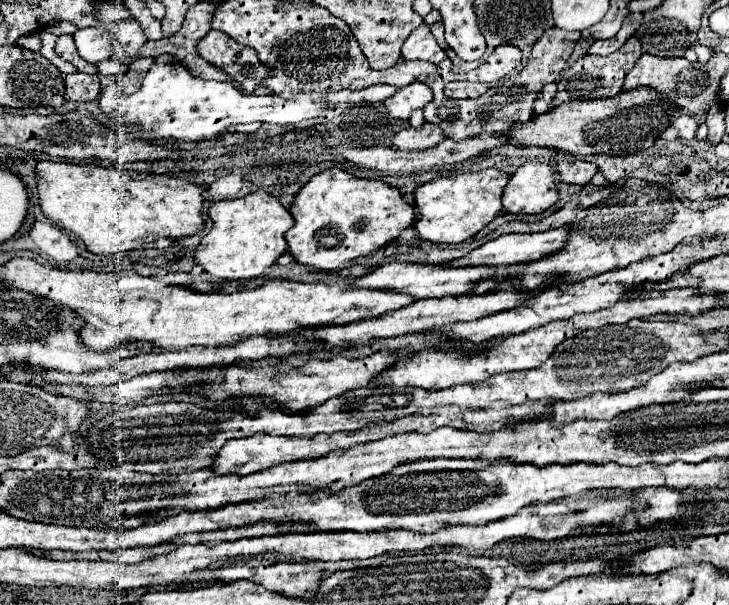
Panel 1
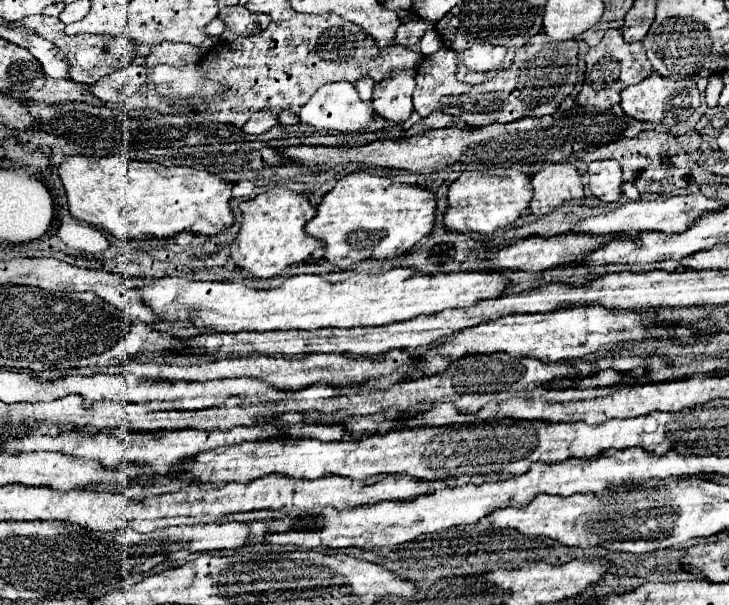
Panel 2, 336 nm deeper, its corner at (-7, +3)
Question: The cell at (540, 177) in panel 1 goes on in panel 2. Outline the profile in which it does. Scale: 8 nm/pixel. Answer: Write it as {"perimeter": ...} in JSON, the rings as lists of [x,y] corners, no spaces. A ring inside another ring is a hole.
{"perimeter":[[[546,162],[546,164],[542,166],[542,170],[532,176],[532,188],[534,188],[534,196],[532,196],[532,200],[530,200],[530,212],[536,214],[536,216],[550,214],[550,212],[552,212],[556,206],[560,206],[562,202],[584,196],[582,178],[580,178],[576,166],[572,166],[572,164],[568,164],[568,162]]]}

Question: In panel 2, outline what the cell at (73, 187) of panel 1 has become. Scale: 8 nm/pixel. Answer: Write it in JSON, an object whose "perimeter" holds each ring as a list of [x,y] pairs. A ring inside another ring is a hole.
{"perimeter":[[[68,156],[58,168],[60,180],[66,190],[70,214],[86,224],[98,226],[119,240],[144,238],[172,238],[180,232],[192,234],[218,234],[232,226],[234,216],[230,212],[230,186],[220,176],[196,170],[190,166],[162,166],[158,162],[128,160],[124,156]]]}

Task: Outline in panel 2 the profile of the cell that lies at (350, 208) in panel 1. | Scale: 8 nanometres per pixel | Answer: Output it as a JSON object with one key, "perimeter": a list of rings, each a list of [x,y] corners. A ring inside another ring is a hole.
{"perimeter":[[[352,172],[336,182],[336,186],[324,194],[322,202],[316,206],[316,216],[306,224],[306,234],[314,236],[324,244],[324,258],[346,270],[354,262],[368,258],[396,258],[408,252],[414,244],[418,244],[434,226],[436,198],[430,190],[412,186],[412,184],[396,184],[384,176],[372,176],[368,172]]]}

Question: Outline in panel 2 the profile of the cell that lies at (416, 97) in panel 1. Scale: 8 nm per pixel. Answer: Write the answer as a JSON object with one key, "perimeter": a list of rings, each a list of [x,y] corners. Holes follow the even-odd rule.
{"perimeter":[[[398,70],[392,72],[385,81],[375,85],[373,95],[374,110],[378,116],[402,124],[412,114],[412,92],[414,92],[416,72]]]}

